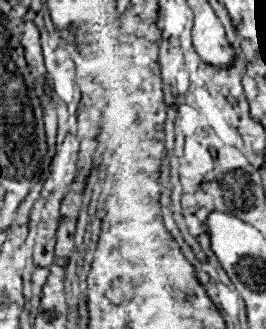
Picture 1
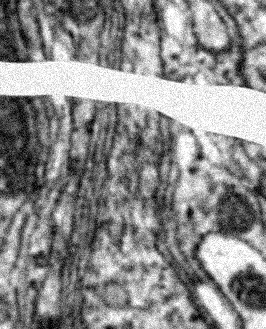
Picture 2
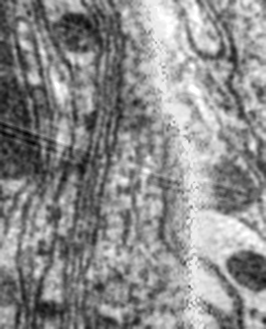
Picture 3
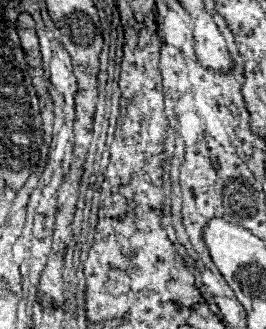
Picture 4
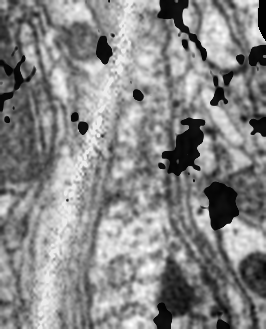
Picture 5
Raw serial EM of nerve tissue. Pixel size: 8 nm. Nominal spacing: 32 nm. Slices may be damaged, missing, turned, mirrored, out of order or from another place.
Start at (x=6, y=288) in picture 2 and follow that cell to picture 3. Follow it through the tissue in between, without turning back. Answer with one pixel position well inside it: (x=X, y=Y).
(x=0, y=294)

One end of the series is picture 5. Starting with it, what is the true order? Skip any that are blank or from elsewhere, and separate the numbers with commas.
5, 1, 4, 2, 3

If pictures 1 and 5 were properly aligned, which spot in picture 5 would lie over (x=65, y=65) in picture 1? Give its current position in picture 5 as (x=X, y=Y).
(x=59, y=65)

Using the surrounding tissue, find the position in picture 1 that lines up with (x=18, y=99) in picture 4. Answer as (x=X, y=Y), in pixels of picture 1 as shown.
(x=20, y=108)

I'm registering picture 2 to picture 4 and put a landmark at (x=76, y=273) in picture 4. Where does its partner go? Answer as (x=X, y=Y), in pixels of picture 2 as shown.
(x=74, y=289)

